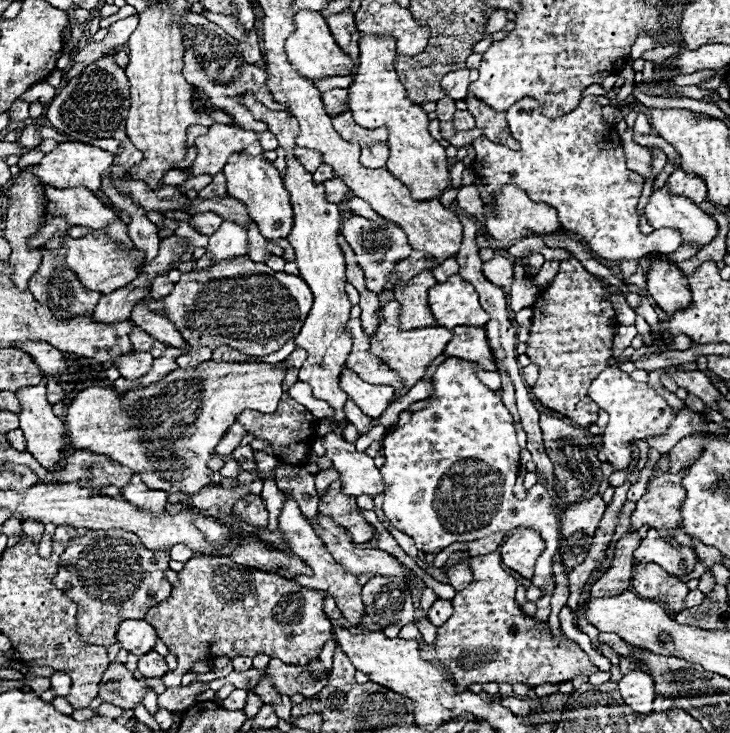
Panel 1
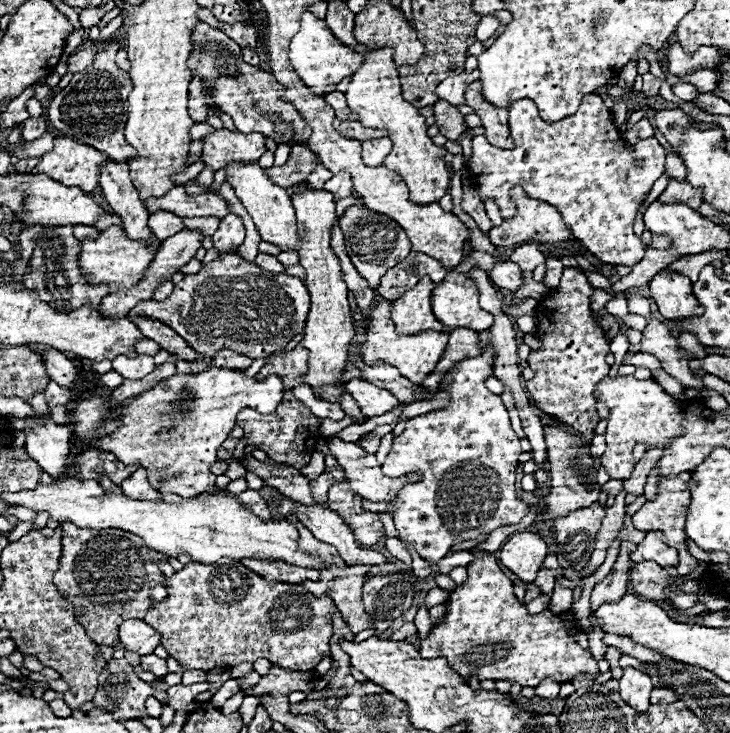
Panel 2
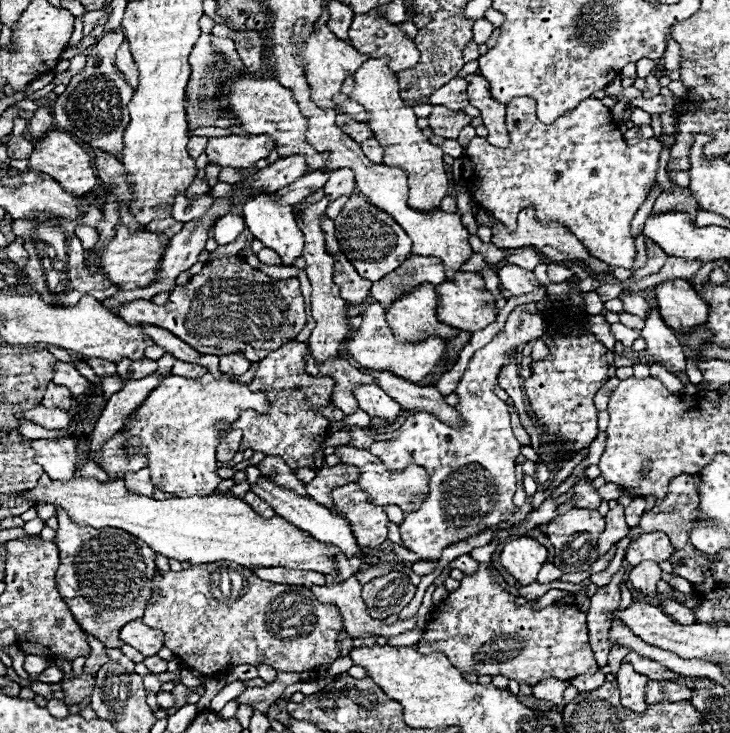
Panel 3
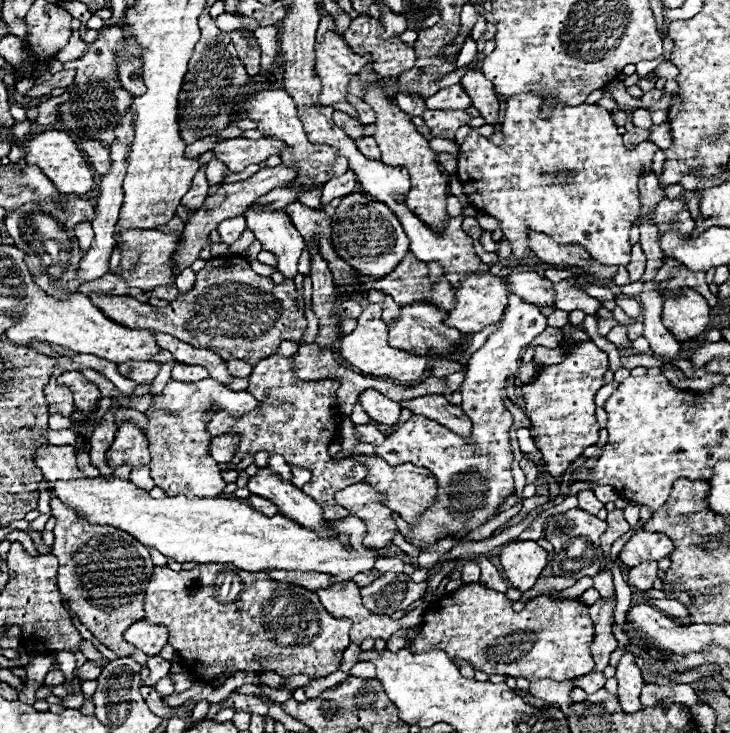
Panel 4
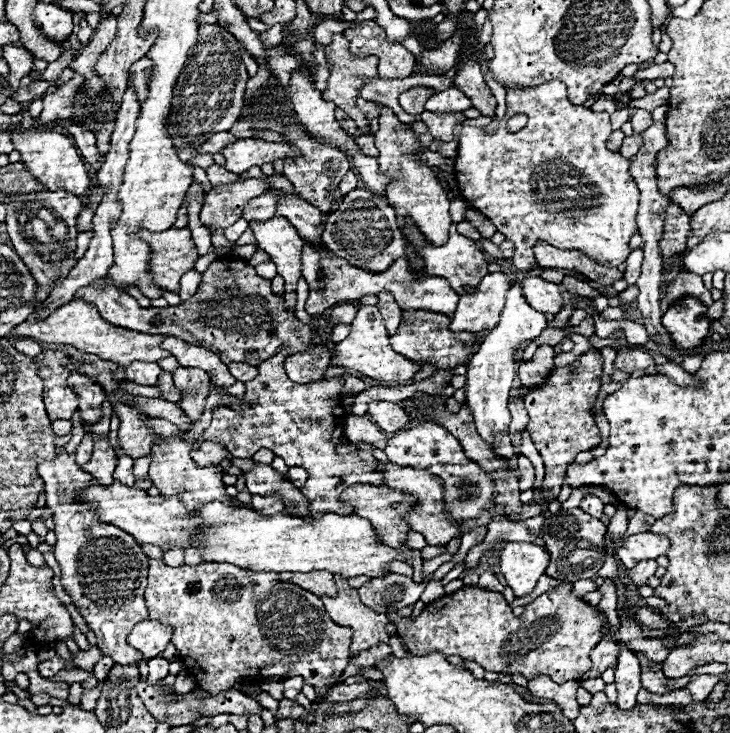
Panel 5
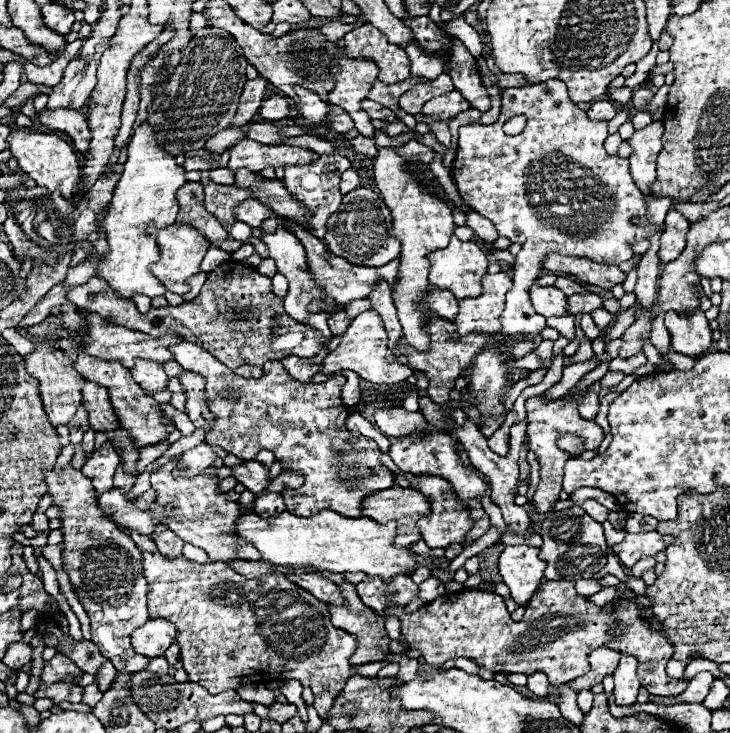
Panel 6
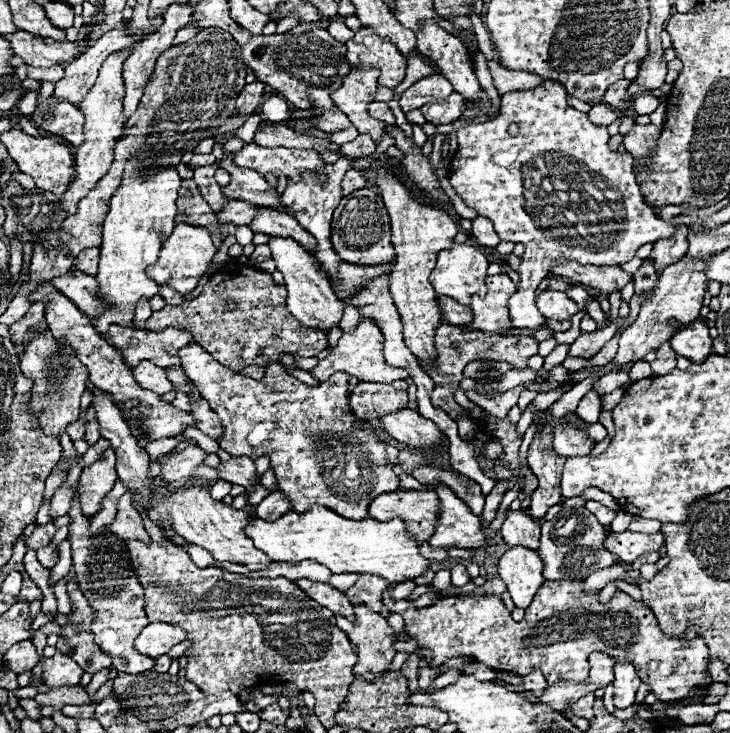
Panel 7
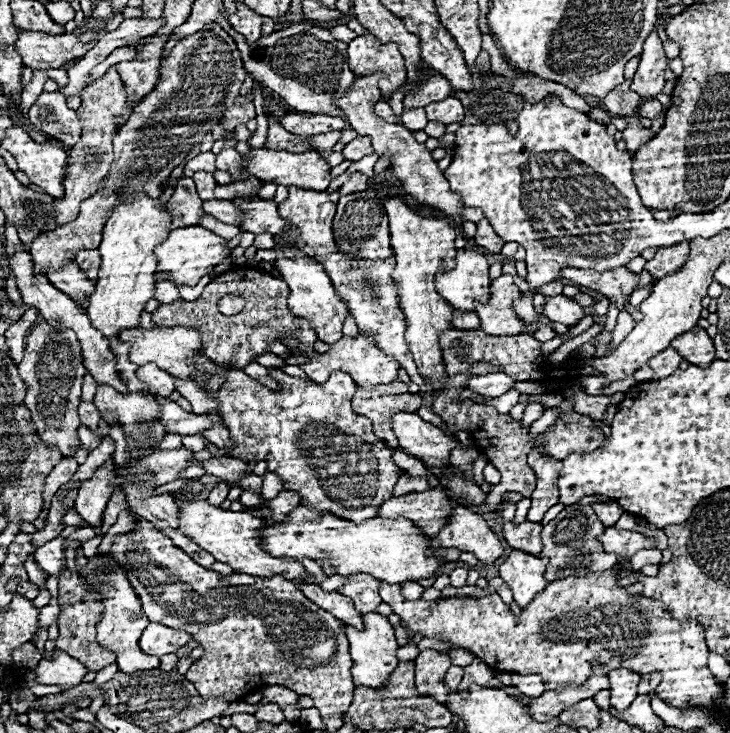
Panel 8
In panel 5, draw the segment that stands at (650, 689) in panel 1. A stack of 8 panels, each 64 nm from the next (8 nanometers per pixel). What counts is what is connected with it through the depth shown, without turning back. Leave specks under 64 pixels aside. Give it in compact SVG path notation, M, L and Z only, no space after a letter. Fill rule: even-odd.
M605 582L597 587L597 590L603 593L603 598L598 605L598 608L603 610L606 614L607 620L613 630L619 629L619 617L616 612L617 608L617 595L616 587L613 582ZM619 644L618 664L616 664L616 688L618 688L618 708L632 710L638 702L636 696L642 688L640 684L640 662L634 652L630 652L624 644Z

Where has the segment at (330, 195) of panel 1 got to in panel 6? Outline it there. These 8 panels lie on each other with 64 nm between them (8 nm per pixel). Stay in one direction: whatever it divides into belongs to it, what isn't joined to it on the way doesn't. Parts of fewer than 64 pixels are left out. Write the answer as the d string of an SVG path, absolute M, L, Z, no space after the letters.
M346 170L344 174L342 174L342 180L340 180L340 192L342 194L348 194L350 190L354 190L354 188L358 188L360 186L360 176L358 176L358 172L356 170Z

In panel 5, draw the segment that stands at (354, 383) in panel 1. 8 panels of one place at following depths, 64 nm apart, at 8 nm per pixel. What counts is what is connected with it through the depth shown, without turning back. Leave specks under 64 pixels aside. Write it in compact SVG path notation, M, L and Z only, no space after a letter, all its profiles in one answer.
M370 400L368 414L372 416L372 420L376 420L376 424L382 430L392 432L392 434L400 432L410 422L410 416L404 412L404 408L400 408L398 404L386 402L386 400Z

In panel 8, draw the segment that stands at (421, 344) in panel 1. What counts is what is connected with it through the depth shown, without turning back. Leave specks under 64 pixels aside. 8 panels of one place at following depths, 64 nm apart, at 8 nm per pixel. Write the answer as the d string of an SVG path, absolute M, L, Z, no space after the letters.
M364 334L358 336L342 336L338 342L332 344L332 348L326 354L320 354L318 358L312 358L308 364L302 366L302 370L308 374L310 380L322 384L328 380L328 376L336 370L348 372L354 382L358 386L376 386L376 384L386 384L386 382L394 382L394 378L398 378L398 366L386 358L386 354Z

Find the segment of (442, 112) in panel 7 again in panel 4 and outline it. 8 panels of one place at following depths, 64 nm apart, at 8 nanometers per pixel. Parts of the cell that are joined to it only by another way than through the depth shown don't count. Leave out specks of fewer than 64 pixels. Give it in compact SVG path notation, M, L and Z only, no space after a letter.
M454 84L438 90L434 96L426 98L426 106L430 110L466 110L472 106L470 96L462 88L462 84Z

